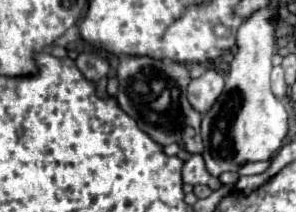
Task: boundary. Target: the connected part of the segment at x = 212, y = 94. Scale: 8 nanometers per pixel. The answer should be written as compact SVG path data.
M207 70L203 76L191 80L187 88L187 98L199 114L205 114L215 104L221 92L223 92L223 76L215 70Z

